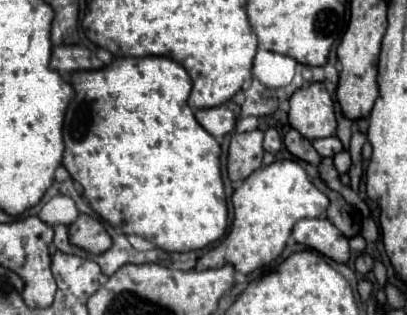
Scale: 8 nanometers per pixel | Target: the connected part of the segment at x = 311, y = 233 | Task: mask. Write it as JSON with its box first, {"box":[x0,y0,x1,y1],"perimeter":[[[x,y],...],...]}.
{"box":[293,217,349,263],"perimeter":[[[325,217],[297,221],[293,227],[293,239],[337,263],[349,261],[349,239]]]}

